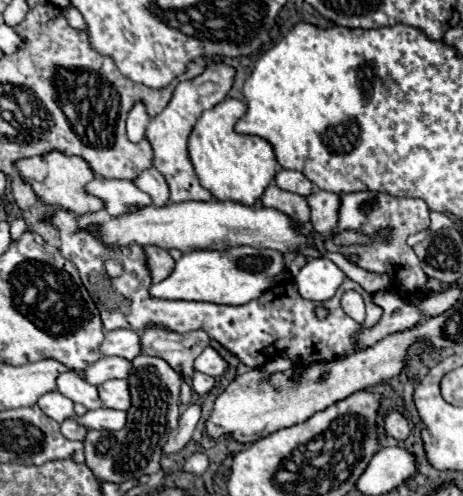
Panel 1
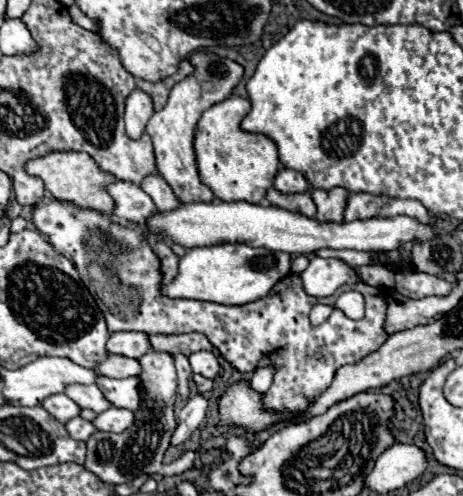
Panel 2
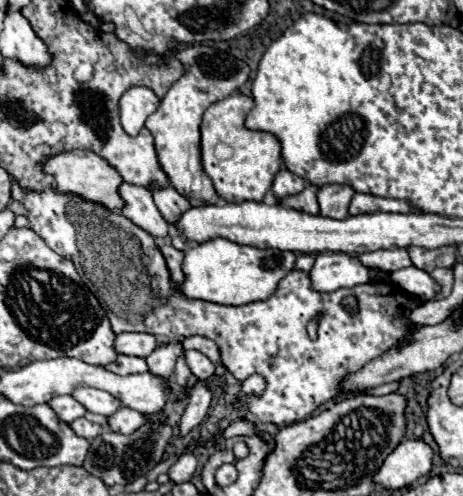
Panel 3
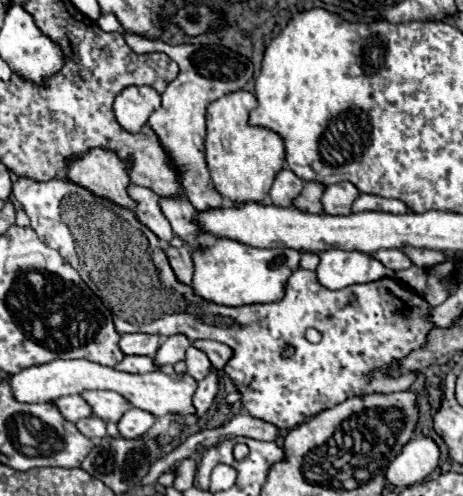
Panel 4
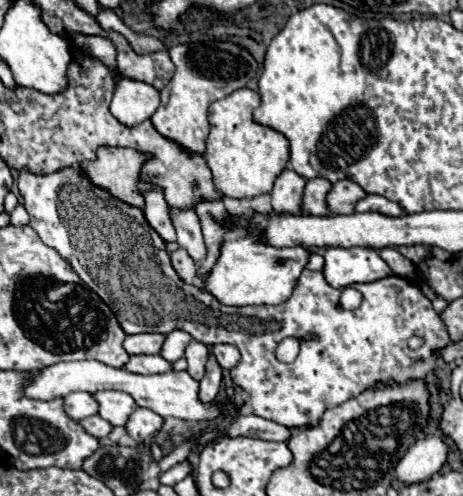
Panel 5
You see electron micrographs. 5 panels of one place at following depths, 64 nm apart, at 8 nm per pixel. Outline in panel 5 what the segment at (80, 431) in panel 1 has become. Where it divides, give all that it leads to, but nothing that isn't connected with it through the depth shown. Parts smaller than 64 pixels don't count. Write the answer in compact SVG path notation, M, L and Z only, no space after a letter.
M94 414L94 416L88 416L88 418L84 418L82 422L80 422L80 426L88 432L88 434L92 434L94 438L106 438L108 436L108 432L110 432L110 428L112 428L112 424L108 424L104 418L100 418L98 414Z

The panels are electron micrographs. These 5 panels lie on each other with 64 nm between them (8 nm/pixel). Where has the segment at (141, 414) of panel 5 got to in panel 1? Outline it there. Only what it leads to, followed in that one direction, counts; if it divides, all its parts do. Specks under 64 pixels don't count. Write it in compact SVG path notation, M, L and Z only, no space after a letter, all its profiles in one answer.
M98 408L88 410L82 416L72 416L80 426L94 428L94 430L120 430L126 424L126 412L110 410L110 408Z

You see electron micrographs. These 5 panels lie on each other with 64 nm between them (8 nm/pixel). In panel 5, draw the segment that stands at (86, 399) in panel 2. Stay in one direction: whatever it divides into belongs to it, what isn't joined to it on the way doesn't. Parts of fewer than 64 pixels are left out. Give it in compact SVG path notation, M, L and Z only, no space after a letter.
M104 390L104 392L96 392L92 396L98 402L98 414L114 426L122 426L124 420L128 420L128 416L138 408L136 402L132 400L132 396L128 396L126 392Z

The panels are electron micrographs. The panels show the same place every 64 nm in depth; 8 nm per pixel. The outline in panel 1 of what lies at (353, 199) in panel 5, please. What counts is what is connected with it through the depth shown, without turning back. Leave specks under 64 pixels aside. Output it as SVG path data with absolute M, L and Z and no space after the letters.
M316 190L312 196L306 198L310 206L310 224L312 230L318 234L330 234L336 226L336 216L338 216L338 206L340 206L340 196L334 192L324 192Z

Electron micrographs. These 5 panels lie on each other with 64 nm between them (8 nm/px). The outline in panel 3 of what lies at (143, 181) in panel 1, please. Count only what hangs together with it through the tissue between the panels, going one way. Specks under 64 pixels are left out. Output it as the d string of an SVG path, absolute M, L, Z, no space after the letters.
M172 186L166 188L148 188L154 196L154 202L160 210L160 214L172 222L176 220L176 216L180 216L180 212L184 212L184 208L190 208L190 202L184 200L184 196L180 196Z

